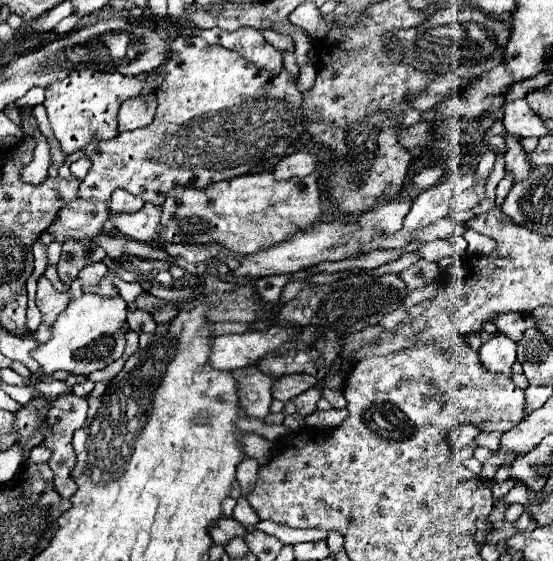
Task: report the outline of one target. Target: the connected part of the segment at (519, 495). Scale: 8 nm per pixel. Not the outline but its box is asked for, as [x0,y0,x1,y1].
[503,485,529,514]

